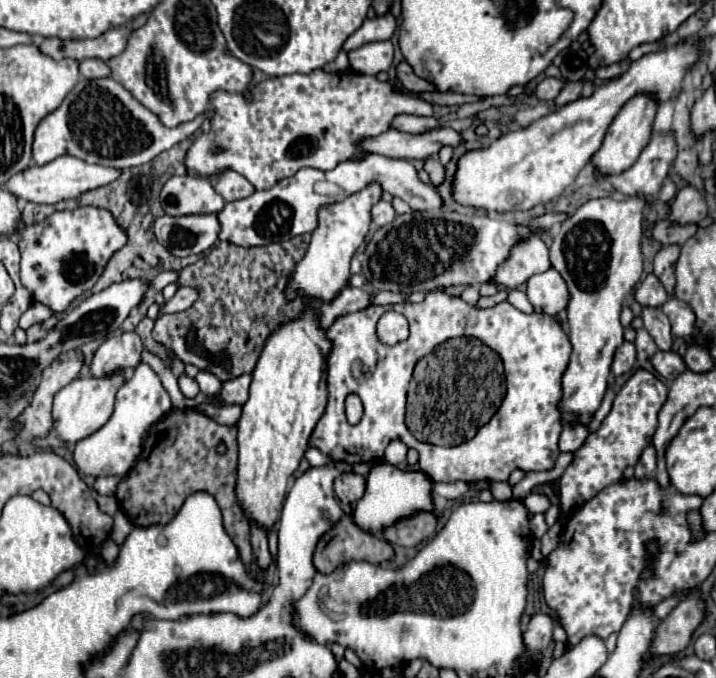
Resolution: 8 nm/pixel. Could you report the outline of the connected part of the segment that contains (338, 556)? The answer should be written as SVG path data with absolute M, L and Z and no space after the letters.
M345 514L317 544L317 550L315 550L315 556L313 556L313 564L315 568L321 572L321 574L331 574L337 566L345 564L345 562L351 562L351 560L365 560L365 562L371 562L371 564L383 564L383 562L389 562L391 558L395 556L393 552L393 546L385 540L385 538L377 538L377 536L371 536L369 532L363 532L349 514Z

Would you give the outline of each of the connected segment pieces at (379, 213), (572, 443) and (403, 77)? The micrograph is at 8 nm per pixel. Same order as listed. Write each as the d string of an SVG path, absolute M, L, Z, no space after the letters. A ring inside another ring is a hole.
M379 200L379 202L373 206L373 222L375 222L377 226L389 224L395 216L397 216L395 208L393 208L389 202L385 202L385 200Z
M567 422L563 426L563 434L559 438L561 452L579 450L579 446L585 442L587 434L589 434L589 424L571 424L571 422Z
M399 62L397 64L397 80L401 82L401 86L405 86L411 92L427 92L427 90L435 90L435 86L419 76L415 76L413 68L407 62Z

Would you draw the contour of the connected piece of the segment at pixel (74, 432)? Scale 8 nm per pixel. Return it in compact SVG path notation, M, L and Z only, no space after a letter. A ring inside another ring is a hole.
M119 368L111 376L103 376L103 378L95 378L95 376L75 378L71 384L61 388L57 392L57 396L55 396L55 402L53 402L55 430L59 432L61 440L77 442L77 440L83 440L89 434L97 432L111 418L115 394L117 394L117 390L123 384L125 384L125 370Z

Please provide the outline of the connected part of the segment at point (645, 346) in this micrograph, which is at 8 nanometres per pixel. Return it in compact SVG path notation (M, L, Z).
M639 328L639 330L637 330L635 346L637 346L637 358L639 360L649 360L649 358L657 352L655 342L653 342L653 338L649 336L649 332L647 332L645 328Z

